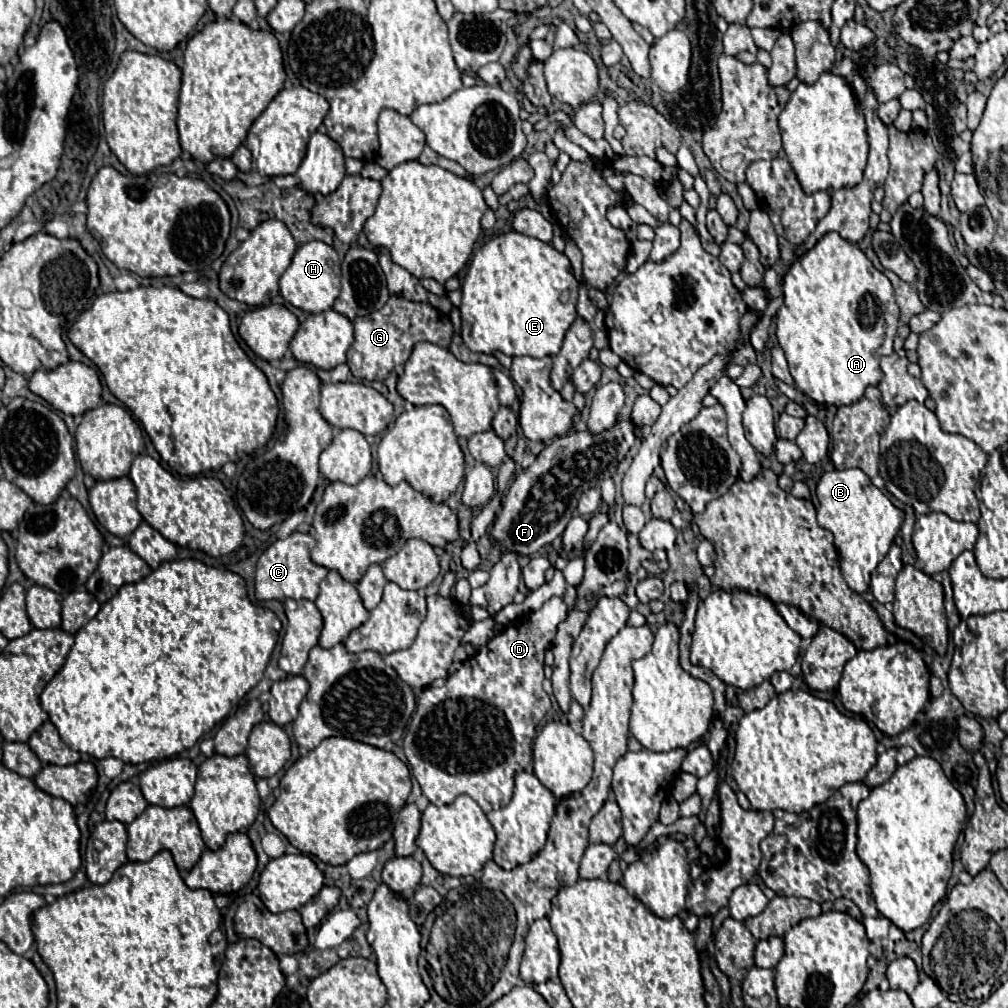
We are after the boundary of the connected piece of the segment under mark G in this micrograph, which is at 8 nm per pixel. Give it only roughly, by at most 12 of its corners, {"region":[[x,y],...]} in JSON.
{"region":[[389,297],[353,319],[347,365],[383,381],[417,343],[449,347],[453,325],[429,303]]}

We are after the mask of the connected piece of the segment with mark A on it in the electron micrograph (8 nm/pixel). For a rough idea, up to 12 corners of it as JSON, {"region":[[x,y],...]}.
{"region":[[827,233],[783,277],[777,341],[815,403],[883,379],[899,307]]}

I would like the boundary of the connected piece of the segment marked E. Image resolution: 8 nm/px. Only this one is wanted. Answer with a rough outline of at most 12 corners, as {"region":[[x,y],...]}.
{"region":[[503,233],[467,269],[473,353],[553,357],[579,283],[553,245]]}

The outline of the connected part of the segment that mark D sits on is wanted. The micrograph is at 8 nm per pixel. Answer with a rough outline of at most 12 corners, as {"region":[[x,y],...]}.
{"region":[[563,597],[521,615],[443,687],[403,751],[423,795],[509,803],[551,709]]}

